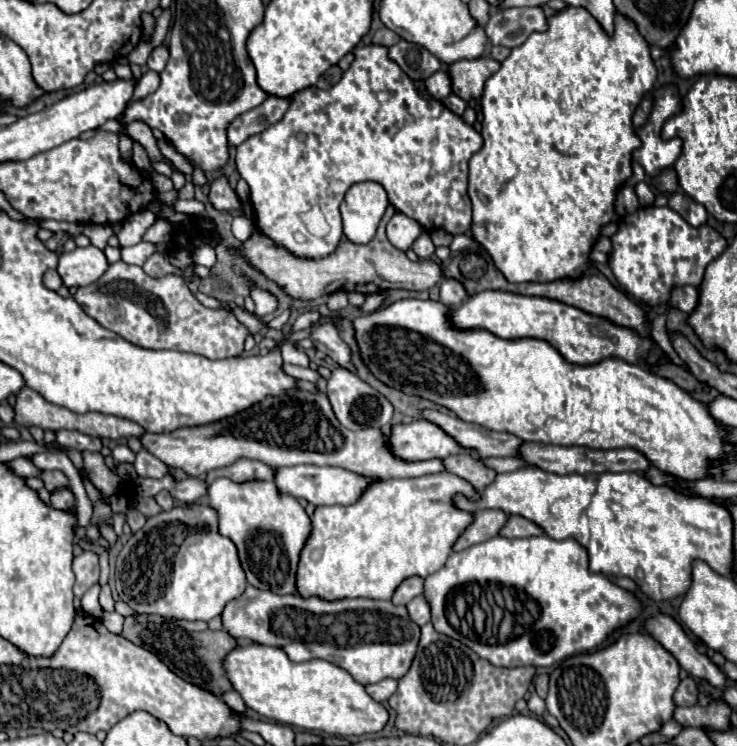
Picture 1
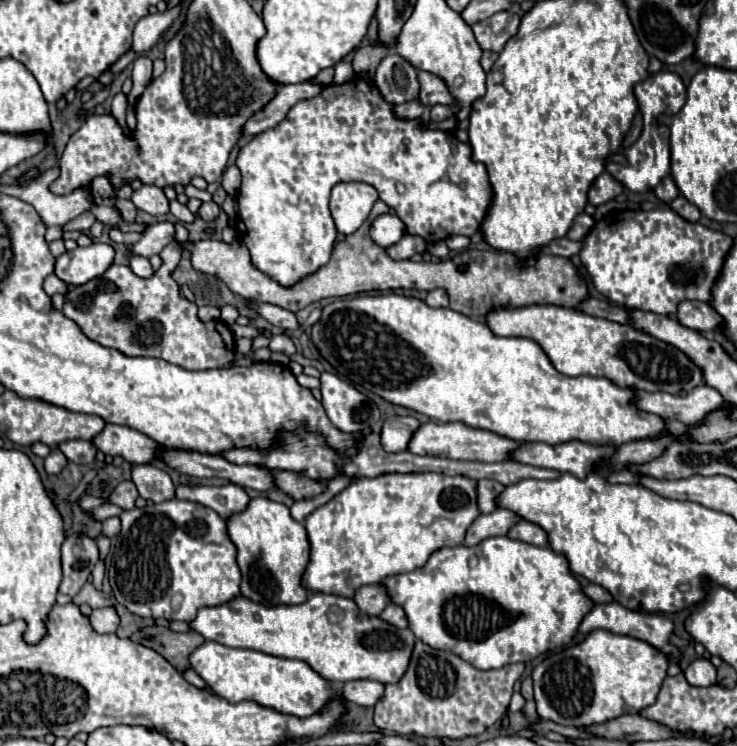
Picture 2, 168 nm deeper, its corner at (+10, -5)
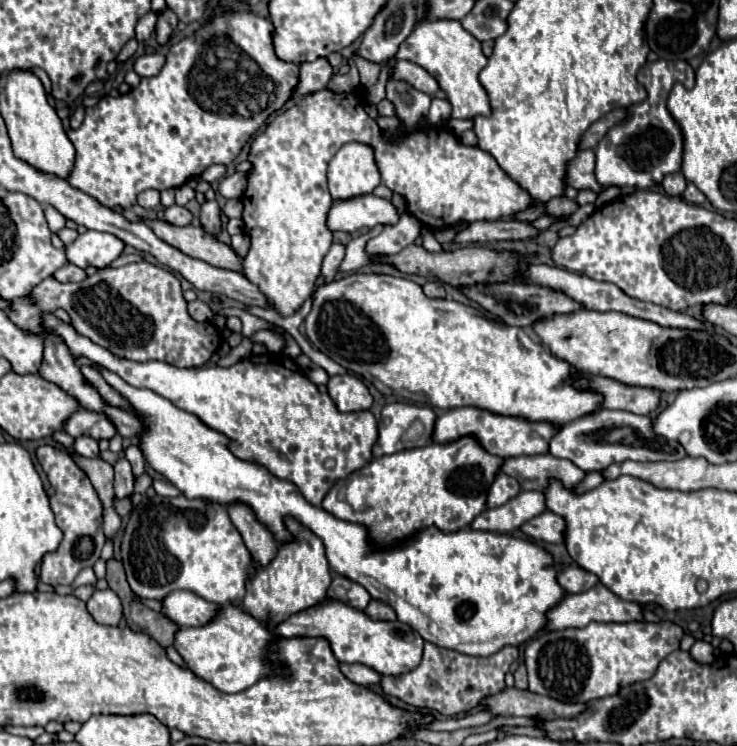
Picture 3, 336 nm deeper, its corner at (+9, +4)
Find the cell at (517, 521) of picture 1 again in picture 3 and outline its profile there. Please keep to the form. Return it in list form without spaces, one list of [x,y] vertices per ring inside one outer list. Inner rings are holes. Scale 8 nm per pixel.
[[[543,511],[537,517],[523,523],[521,531],[537,541],[563,543],[563,519],[551,511]]]

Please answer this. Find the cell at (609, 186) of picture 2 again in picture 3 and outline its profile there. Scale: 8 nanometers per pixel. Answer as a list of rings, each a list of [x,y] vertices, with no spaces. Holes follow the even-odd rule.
[[[593,149],[579,151],[575,161],[571,161],[567,169],[567,185],[575,187],[577,191],[591,189],[597,194],[602,190],[601,185],[595,179],[595,151]]]

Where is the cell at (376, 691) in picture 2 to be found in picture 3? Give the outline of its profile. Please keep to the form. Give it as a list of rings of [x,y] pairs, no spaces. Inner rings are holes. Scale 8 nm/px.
[[[355,663],[355,665],[341,665],[341,671],[343,671],[343,675],[349,681],[353,681],[357,685],[363,685],[363,687],[373,687],[381,679],[381,675],[377,671],[373,671],[367,665],[359,665],[359,663]]]

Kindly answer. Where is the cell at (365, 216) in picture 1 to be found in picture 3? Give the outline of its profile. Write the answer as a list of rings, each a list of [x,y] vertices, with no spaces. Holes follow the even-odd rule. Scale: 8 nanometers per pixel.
[[[345,143],[329,163],[329,191],[335,201],[373,193],[381,185],[373,149],[363,143]]]

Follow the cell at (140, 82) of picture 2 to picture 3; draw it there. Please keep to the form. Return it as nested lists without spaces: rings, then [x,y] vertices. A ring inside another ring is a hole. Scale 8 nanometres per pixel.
[[[149,53],[139,57],[133,69],[139,77],[155,77],[163,69],[163,63],[165,63],[165,57],[161,53]]]

